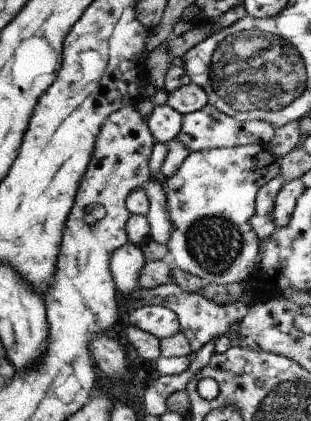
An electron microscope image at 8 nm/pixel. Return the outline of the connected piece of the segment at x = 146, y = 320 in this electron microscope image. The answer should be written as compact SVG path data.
M146 305L127 312L129 325L136 325L158 337L160 341L180 332L179 317L173 309L161 305Z

